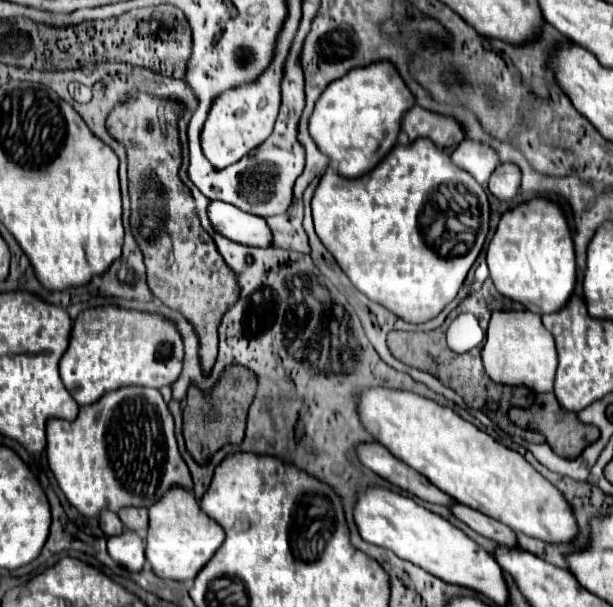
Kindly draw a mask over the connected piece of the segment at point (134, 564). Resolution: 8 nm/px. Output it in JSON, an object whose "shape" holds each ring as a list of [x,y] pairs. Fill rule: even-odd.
{"shape":[[[124,531],[122,537],[110,537],[108,553],[118,565],[126,567],[132,573],[138,573],[144,567],[144,547],[136,533]]]}

